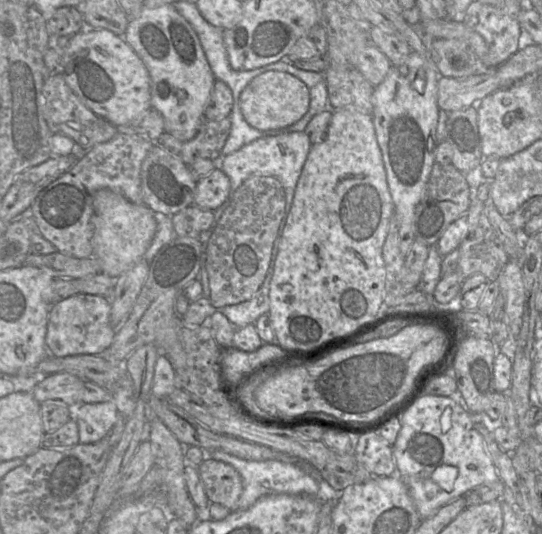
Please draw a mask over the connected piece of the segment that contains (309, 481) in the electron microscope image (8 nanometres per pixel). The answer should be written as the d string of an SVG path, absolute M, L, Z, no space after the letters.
M221 450L208 452L206 459L222 461L230 464L239 472L242 478L243 492L238 500L238 509L247 509L260 497L269 494L305 494L319 499L319 481L295 464L278 460L245 460Z

